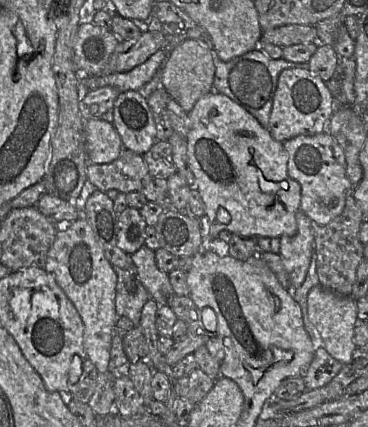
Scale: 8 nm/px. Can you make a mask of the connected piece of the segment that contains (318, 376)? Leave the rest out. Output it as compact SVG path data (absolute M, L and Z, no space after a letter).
M323 347L317 348L314 358L304 373L305 391L328 384L341 370L343 364L334 359Z

